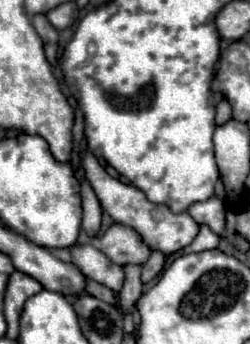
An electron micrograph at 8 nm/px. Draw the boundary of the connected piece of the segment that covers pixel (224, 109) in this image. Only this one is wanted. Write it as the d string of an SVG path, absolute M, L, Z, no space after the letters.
M220 101L216 107L216 123L224 125L232 117L232 107L226 101Z

